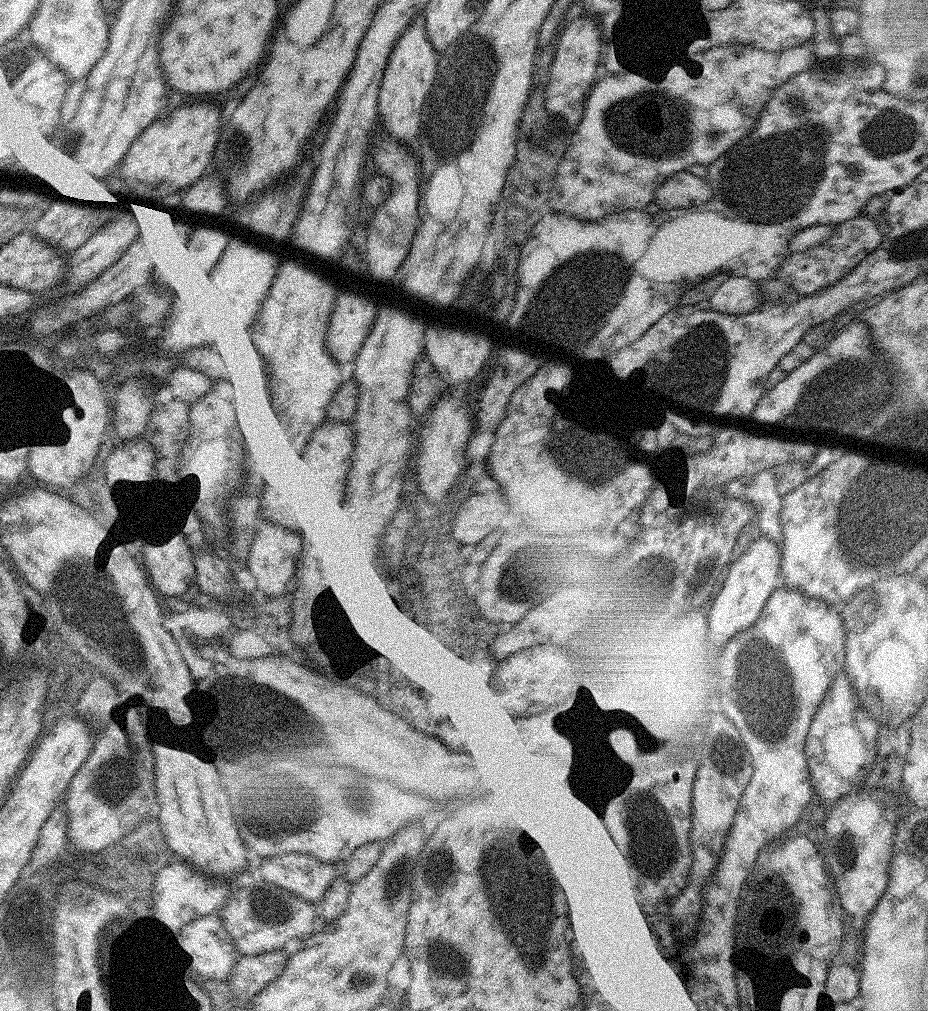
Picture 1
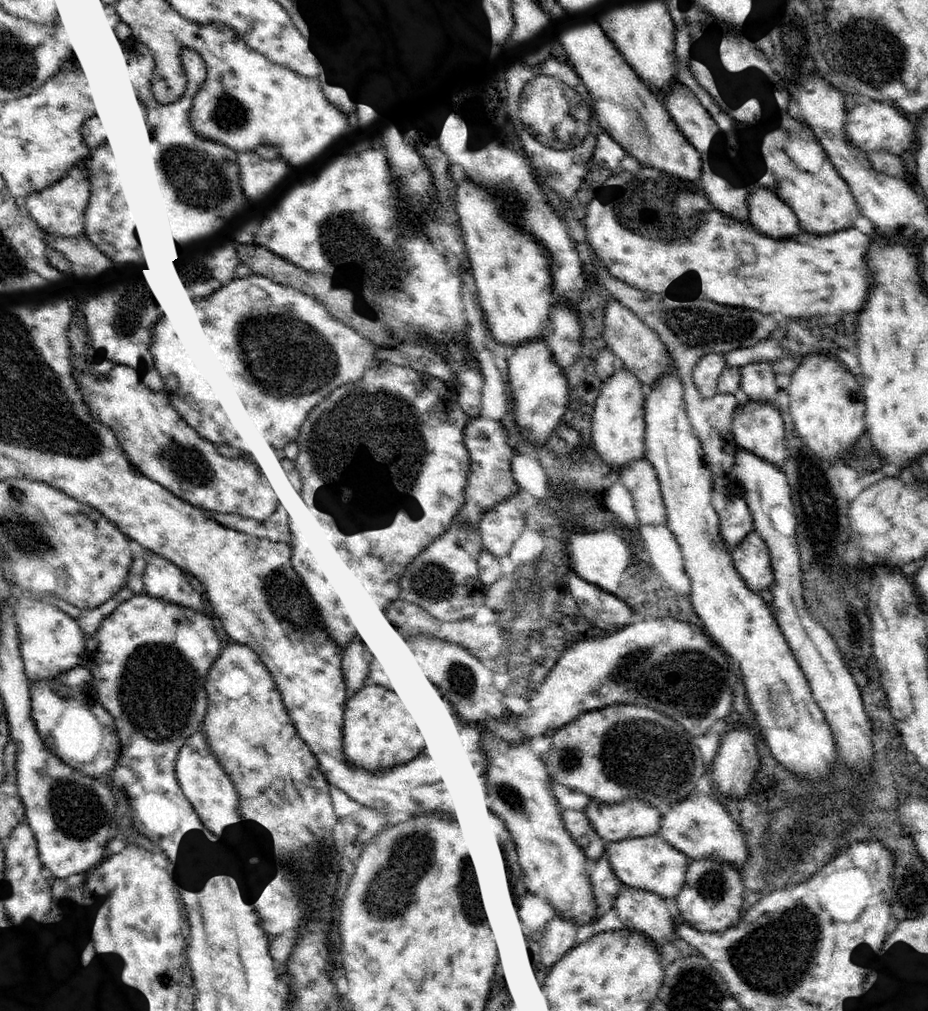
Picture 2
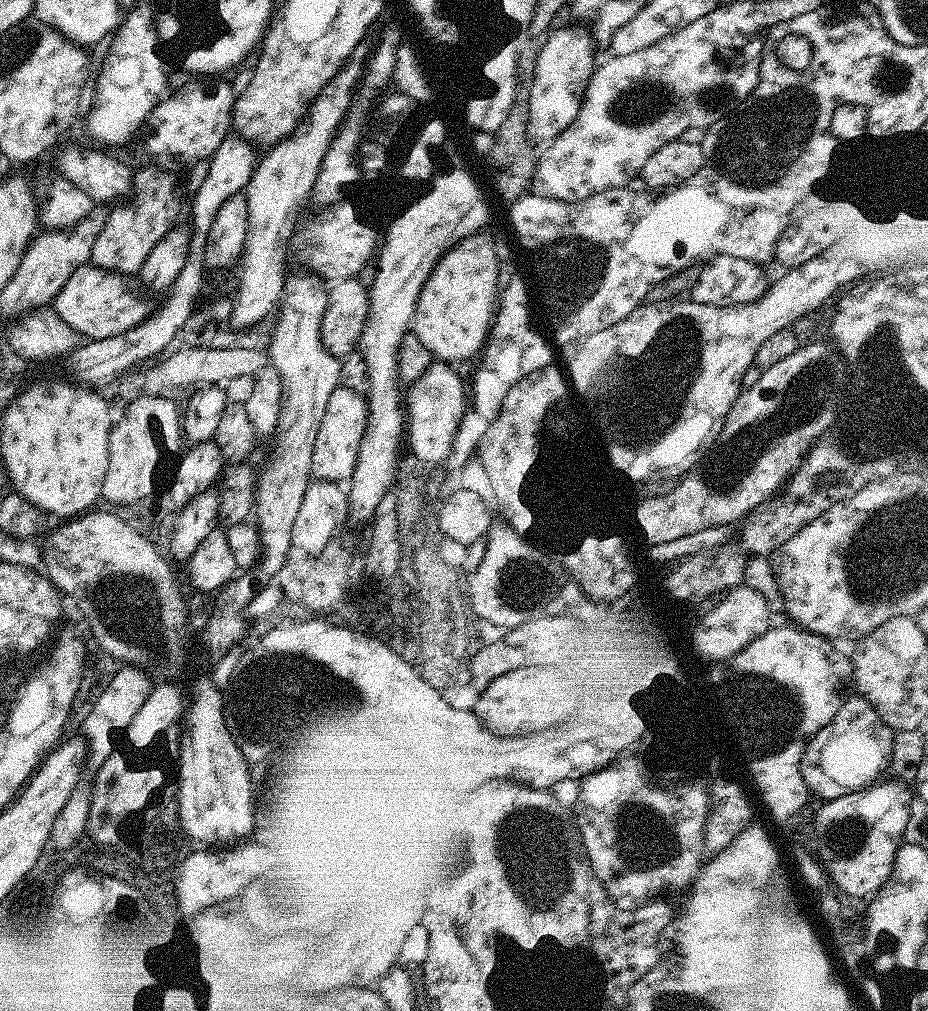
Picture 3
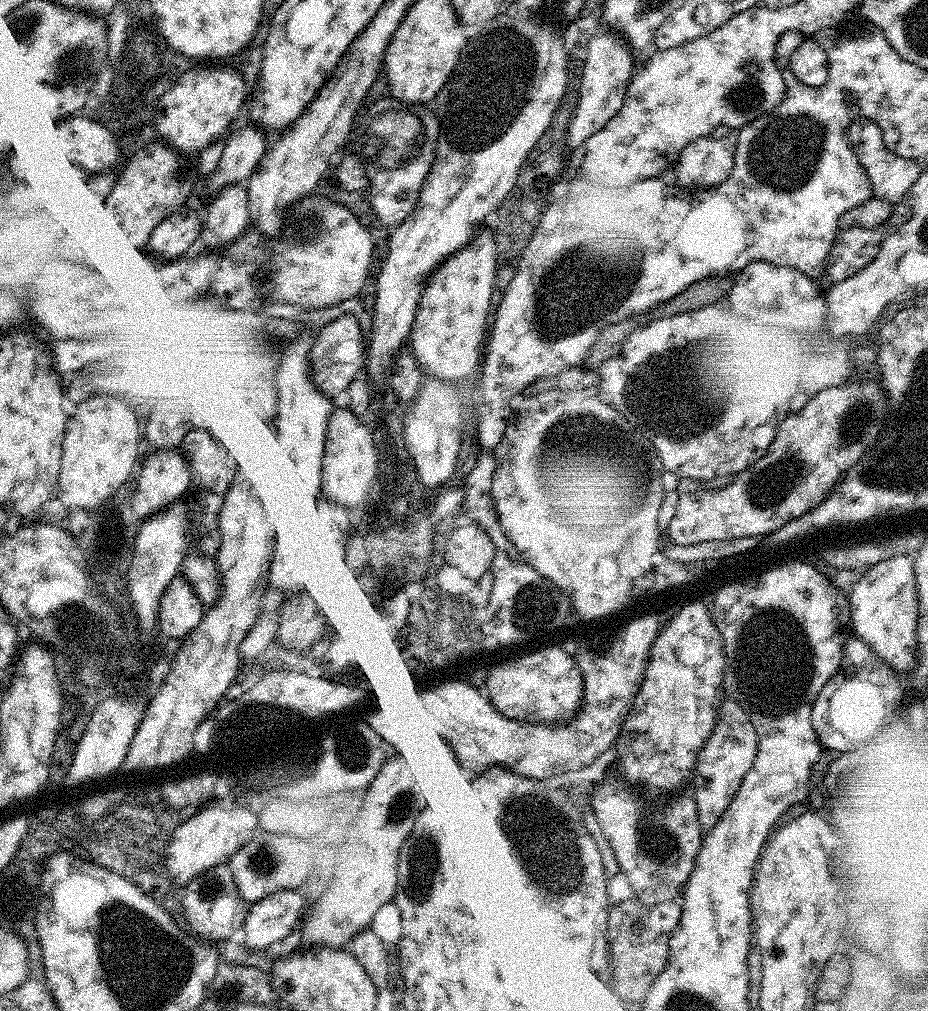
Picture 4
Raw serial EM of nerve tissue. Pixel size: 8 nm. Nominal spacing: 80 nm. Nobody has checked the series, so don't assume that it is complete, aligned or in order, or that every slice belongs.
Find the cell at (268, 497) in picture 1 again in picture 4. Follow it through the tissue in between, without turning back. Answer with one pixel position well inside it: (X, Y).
(350, 461)

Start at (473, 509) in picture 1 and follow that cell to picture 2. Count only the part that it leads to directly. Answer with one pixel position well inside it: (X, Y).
(503, 525)

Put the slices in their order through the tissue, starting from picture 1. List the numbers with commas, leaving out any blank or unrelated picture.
1, 3, 4, 2

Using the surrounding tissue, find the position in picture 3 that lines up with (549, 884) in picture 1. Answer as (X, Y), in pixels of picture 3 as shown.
(572, 856)

